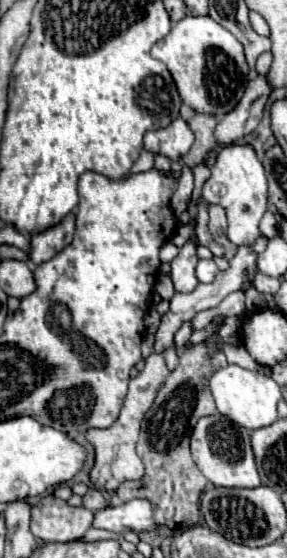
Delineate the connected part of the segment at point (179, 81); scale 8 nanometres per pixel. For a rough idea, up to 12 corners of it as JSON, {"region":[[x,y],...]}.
{"region":[[210,16],[154,44],[182,102],[226,114],[248,84],[244,48]]}

